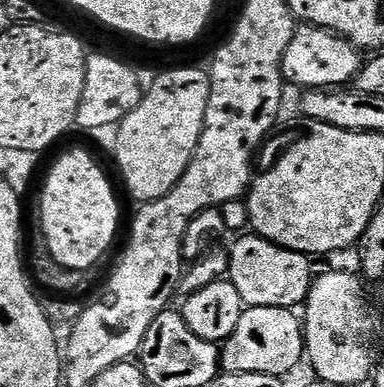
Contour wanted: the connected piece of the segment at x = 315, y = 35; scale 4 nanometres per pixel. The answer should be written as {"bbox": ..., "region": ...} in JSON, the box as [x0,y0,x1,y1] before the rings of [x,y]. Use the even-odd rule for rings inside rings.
{"bbox":[283,23,365,90],"region":[[[300,23],[293,34],[293,42],[289,42],[289,50],[285,50],[283,59],[283,78],[288,85],[296,84],[299,90],[335,90],[340,86],[347,86],[354,81],[359,69],[363,67],[365,60],[360,49],[350,44],[335,32],[328,28],[319,28],[316,24]]]}

